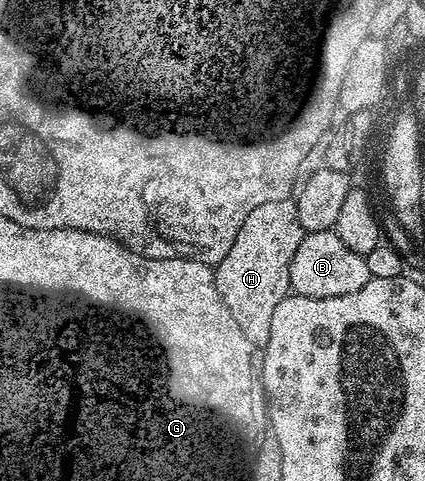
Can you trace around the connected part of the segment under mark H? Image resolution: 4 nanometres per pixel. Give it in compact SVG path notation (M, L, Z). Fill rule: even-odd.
M295 199L262 202L262 206L242 222L242 230L238 230L238 238L234 238L234 246L230 246L226 258L215 265L218 294L222 302L226 302L226 310L234 314L238 330L246 334L253 346L262 346L270 338L270 318L274 318L278 302L290 294L290 262L305 235L298 222Z

